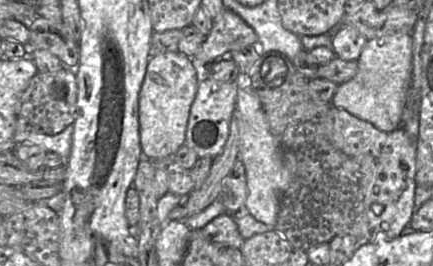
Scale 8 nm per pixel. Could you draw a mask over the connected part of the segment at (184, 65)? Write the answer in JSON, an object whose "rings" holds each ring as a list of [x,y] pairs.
{"rings":[[[166,52],[149,59],[139,93],[139,136],[142,153],[151,160],[161,159],[174,153],[184,144],[190,109],[199,82],[207,76],[207,68],[195,69],[192,58],[180,52]]]}

